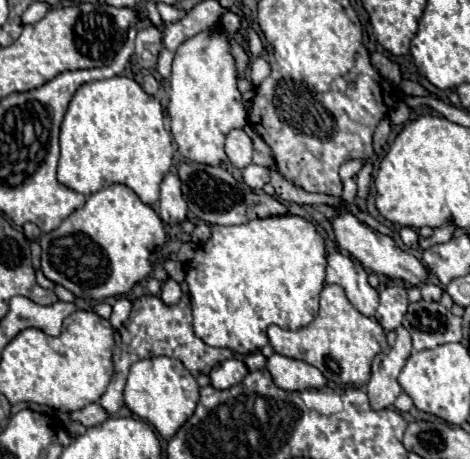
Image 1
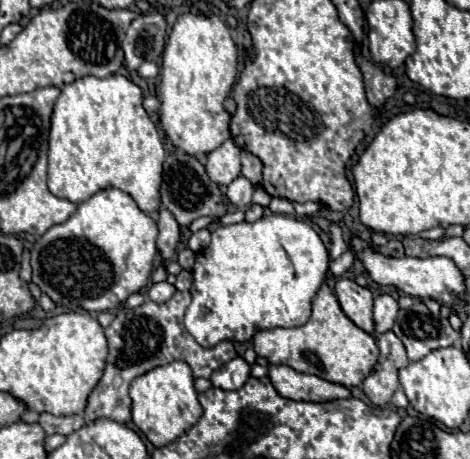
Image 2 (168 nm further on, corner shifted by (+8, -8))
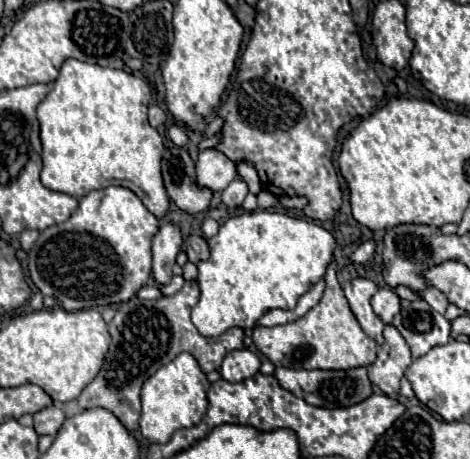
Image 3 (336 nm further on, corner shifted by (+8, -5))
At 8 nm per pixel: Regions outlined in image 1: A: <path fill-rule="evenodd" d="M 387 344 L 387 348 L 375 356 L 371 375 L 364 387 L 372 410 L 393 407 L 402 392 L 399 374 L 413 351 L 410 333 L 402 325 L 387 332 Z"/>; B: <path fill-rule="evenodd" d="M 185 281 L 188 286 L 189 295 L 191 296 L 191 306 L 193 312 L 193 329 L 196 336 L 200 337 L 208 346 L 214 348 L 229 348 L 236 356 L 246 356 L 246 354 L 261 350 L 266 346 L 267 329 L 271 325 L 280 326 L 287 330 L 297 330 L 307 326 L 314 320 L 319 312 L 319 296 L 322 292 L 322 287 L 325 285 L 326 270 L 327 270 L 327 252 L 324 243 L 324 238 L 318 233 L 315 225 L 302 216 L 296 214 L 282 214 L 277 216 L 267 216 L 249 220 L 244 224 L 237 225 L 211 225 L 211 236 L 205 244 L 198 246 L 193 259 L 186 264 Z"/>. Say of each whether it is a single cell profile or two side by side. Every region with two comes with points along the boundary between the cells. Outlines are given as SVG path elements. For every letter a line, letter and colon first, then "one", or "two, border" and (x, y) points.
A: one
B: one

